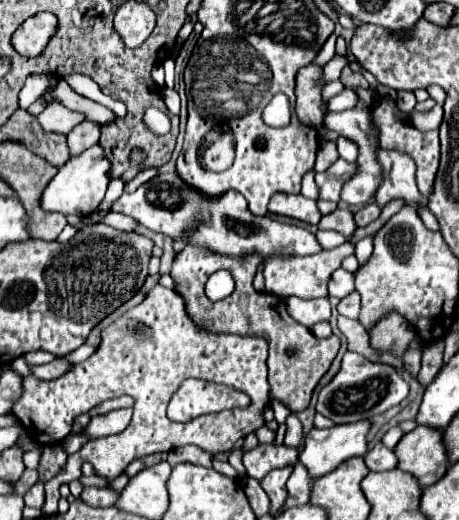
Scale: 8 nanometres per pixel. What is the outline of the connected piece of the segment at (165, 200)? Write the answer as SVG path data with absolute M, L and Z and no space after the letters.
M176 172L158 174L146 184L142 184L136 192L122 194L112 204L112 212L128 214L142 226L170 238L184 238L188 234L194 246L204 246L220 254L230 254L234 258L242 258L250 252L260 252L264 258L272 256L274 252L308 256L322 250L316 240L316 234L300 226L280 224L276 220L270 220L268 216L254 216L248 210L248 204L242 194L230 190L220 198L208 200L190 186L186 186Z

